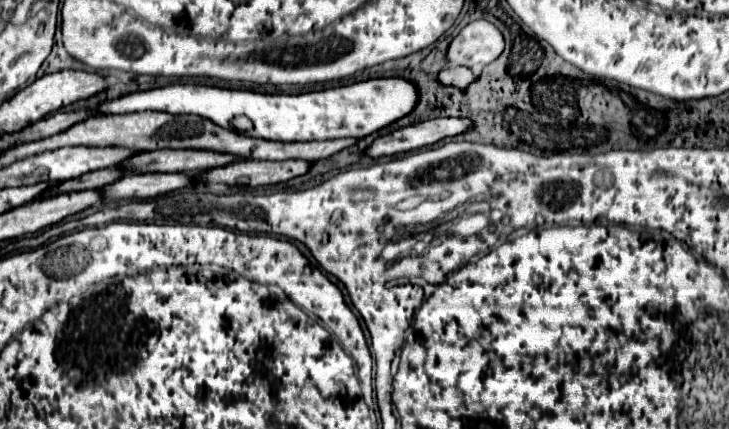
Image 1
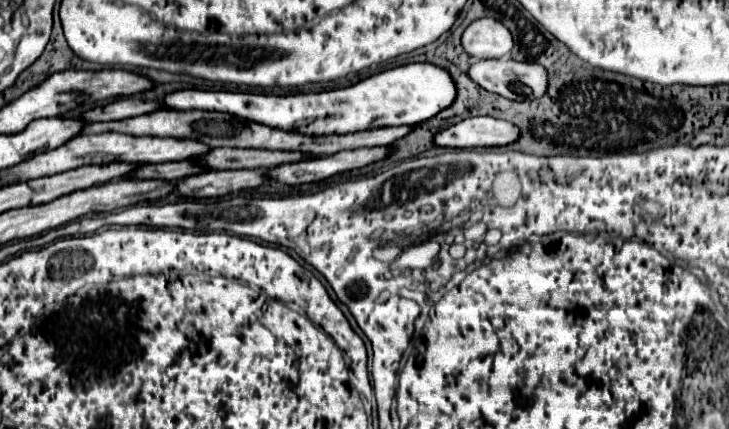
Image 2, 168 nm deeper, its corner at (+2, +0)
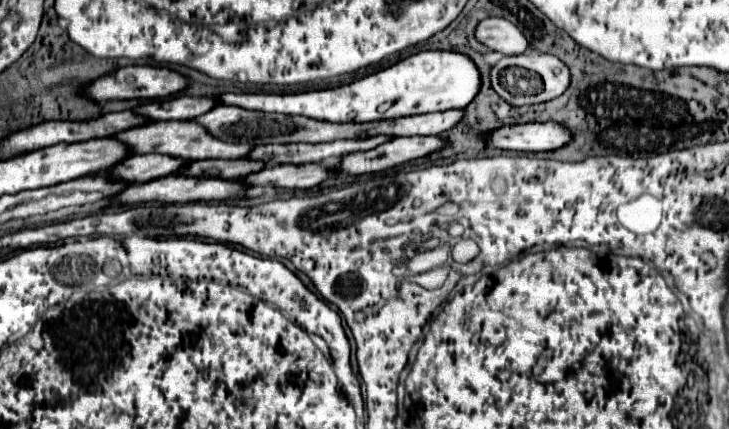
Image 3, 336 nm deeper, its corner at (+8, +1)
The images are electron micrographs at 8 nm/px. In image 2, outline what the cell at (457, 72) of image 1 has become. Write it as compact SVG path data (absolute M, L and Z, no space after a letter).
M508 58L500 60L482 60L474 62L466 70L468 78L482 86L488 92L500 94L504 98L512 100L512 86L520 84L526 88L524 94L526 98L532 98L534 94L542 94L546 88L546 72L538 64L528 64L528 62L514 62Z

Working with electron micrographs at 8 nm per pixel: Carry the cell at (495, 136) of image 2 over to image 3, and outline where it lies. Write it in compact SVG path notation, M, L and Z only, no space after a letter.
M526 123L502 127L502 131L494 131L494 135L488 135L488 143L492 147L524 153L556 151L558 147L566 147L570 141L572 133L562 123Z

